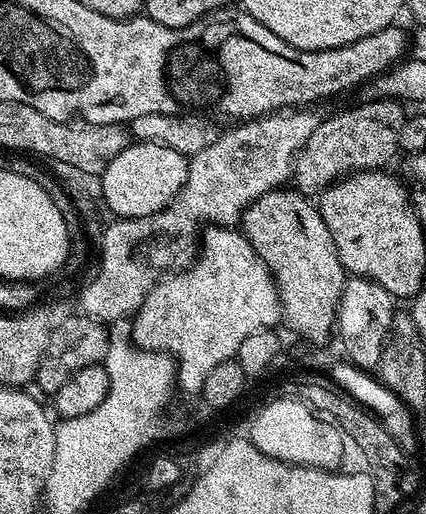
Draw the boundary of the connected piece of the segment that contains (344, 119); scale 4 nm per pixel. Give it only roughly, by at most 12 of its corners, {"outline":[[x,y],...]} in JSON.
{"outline":[[367,99],[323,119],[292,184],[321,194],[399,155],[408,112]]}

